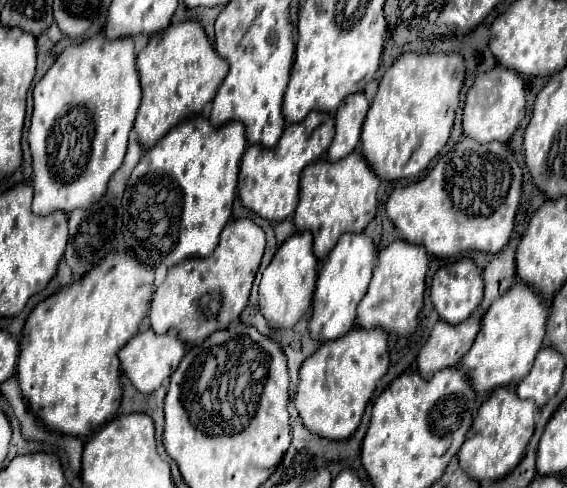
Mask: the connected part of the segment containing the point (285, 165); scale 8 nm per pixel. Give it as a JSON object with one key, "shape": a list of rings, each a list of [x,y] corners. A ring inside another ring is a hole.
{"shape":[[[311,112],[303,122],[289,124],[273,148],[253,144],[241,158],[239,166],[239,198],[241,204],[265,220],[281,222],[293,216],[299,200],[299,174],[301,170],[319,160],[335,136],[335,122],[331,114]]]}

